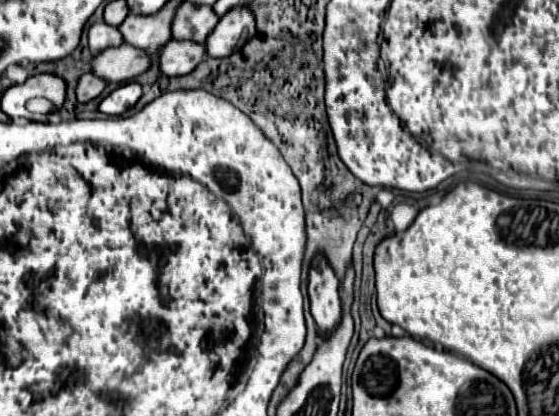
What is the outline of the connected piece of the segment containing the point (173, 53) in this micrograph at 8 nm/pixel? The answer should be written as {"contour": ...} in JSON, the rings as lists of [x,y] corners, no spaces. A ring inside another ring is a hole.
{"contour":[[[171,40],[159,56],[161,72],[165,76],[181,76],[189,74],[203,58],[207,56],[205,44],[197,44],[193,40]]]}

